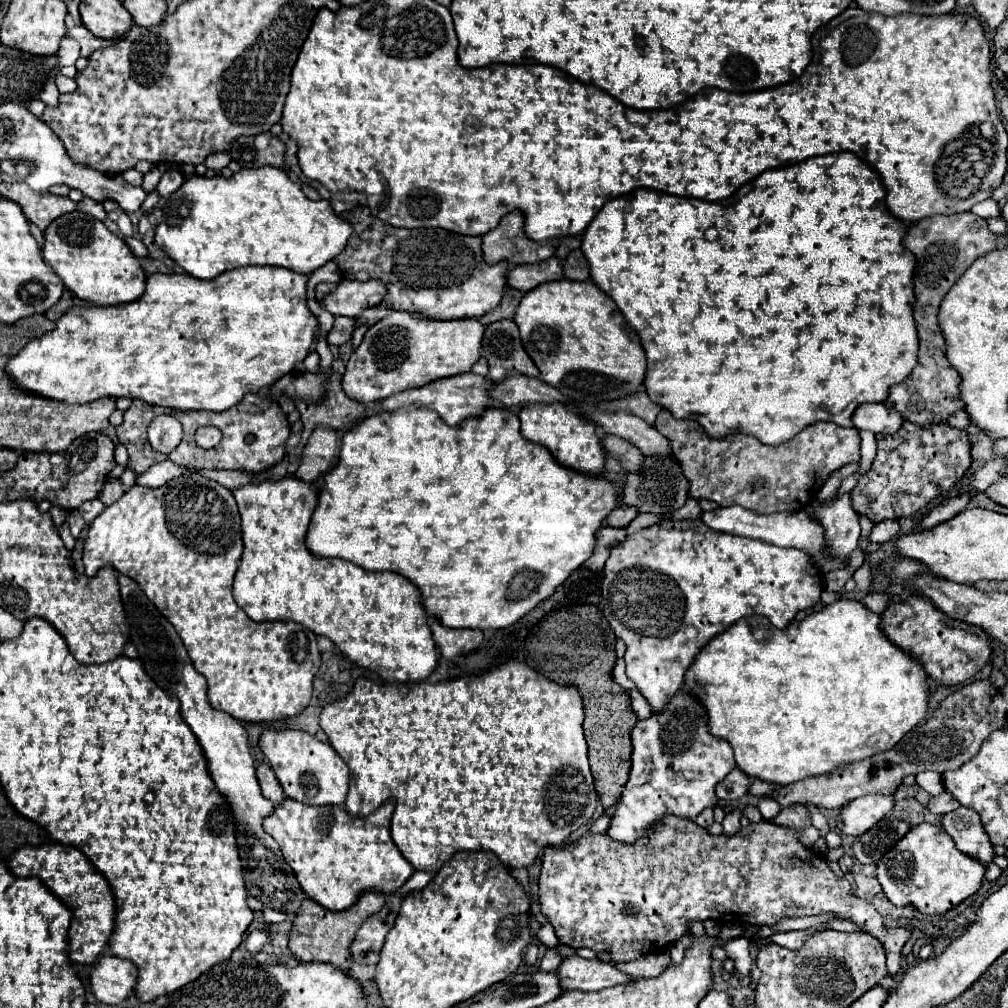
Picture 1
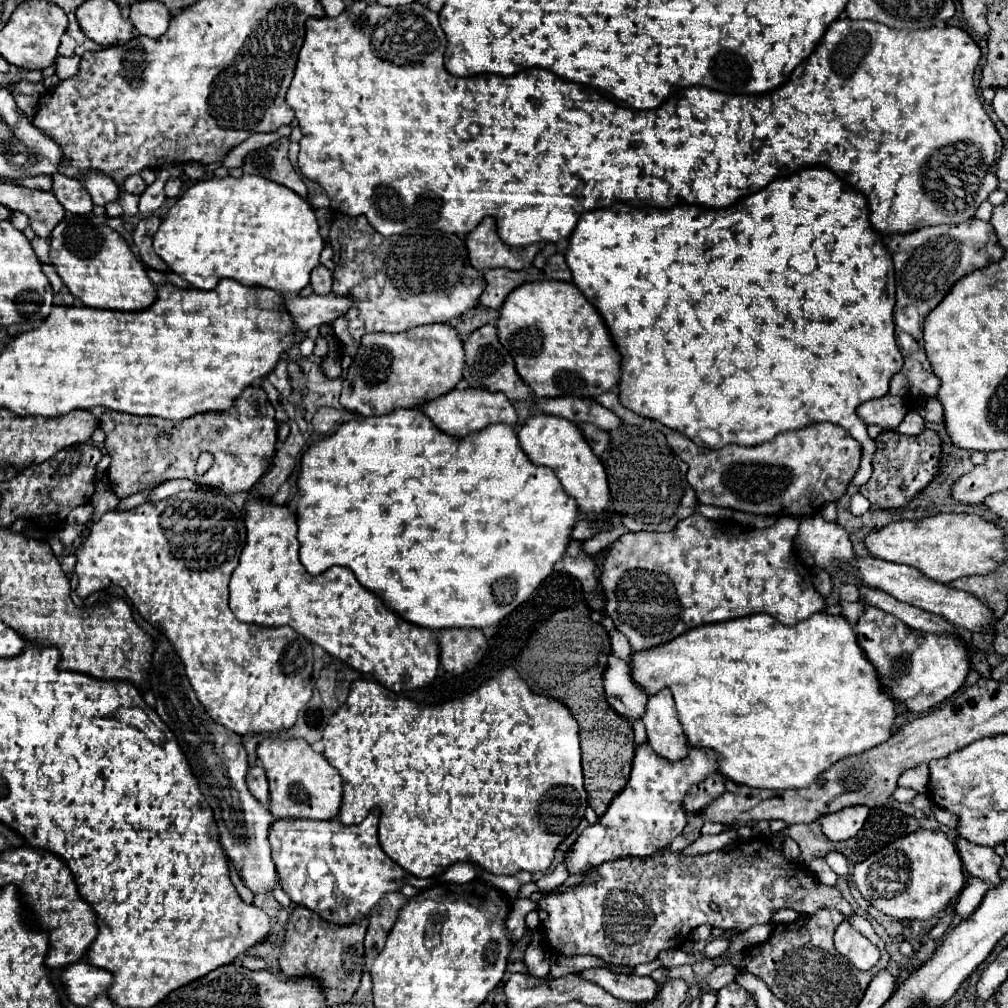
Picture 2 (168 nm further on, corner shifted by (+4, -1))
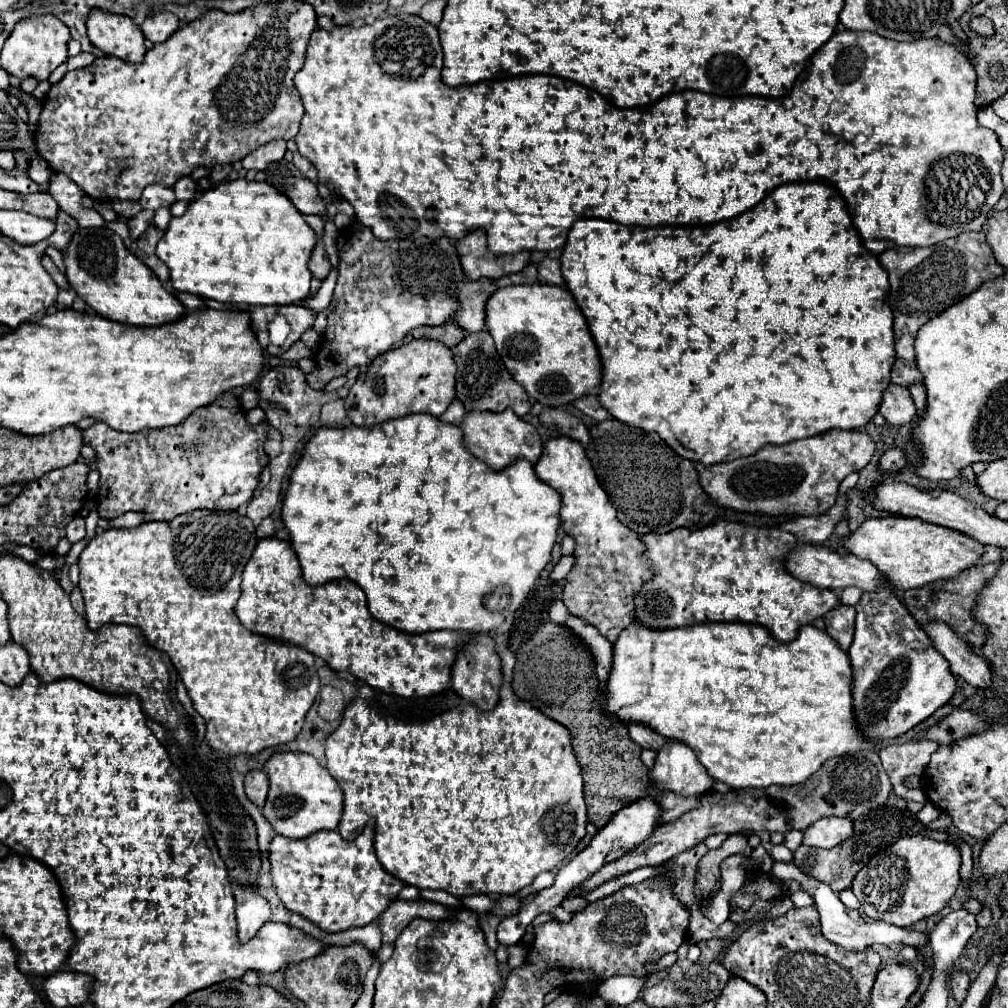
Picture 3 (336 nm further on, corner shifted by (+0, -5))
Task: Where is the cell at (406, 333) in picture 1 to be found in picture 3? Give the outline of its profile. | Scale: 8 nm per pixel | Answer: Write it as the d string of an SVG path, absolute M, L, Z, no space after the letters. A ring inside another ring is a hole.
M412 339L378 355L366 371L358 375L346 397L346 413L358 427L372 427L410 413L440 417L456 397L456 373L458 367L450 347L436 339Z

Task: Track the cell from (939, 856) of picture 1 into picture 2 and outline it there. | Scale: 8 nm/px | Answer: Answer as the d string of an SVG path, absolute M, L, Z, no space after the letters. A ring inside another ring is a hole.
M920 829L894 841L888 849L872 853L872 857L858 863L852 875L862 899L896 919L930 919L942 913L966 883L956 845L940 829Z

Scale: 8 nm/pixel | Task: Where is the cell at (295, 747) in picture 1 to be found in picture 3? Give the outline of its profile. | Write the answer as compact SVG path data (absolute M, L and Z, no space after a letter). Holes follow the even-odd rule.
M276 751L266 761L270 793L264 805L264 817L278 835L304 839L322 829L336 829L342 815L342 789L338 781L308 753Z

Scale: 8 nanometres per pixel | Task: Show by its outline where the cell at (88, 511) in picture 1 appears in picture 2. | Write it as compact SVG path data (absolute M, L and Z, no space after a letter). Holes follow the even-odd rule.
M88 503L88 505L82 505L82 507L76 507L76 509L72 509L70 513L68 513L68 517L66 517L66 521L70 523L70 525L84 525L84 523L88 523L90 521L90 515L92 515L92 511L94 511L94 507Z

